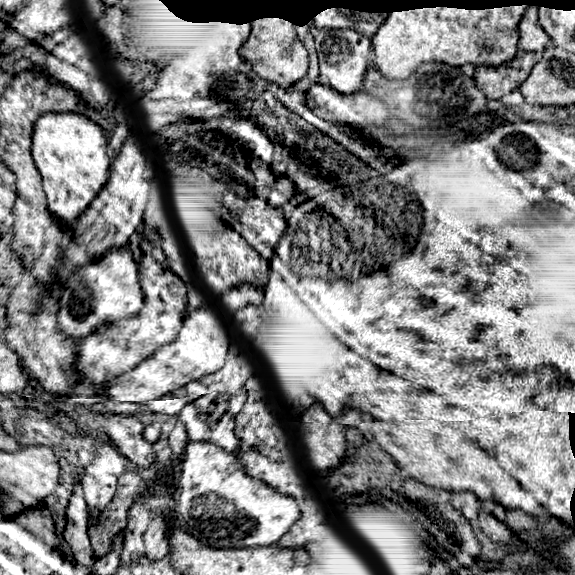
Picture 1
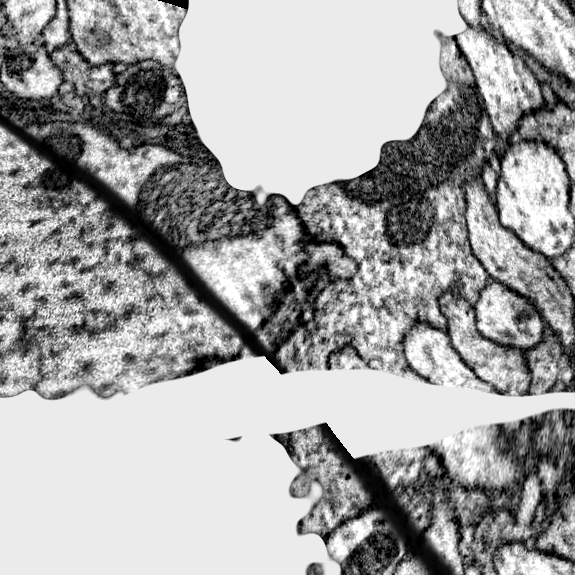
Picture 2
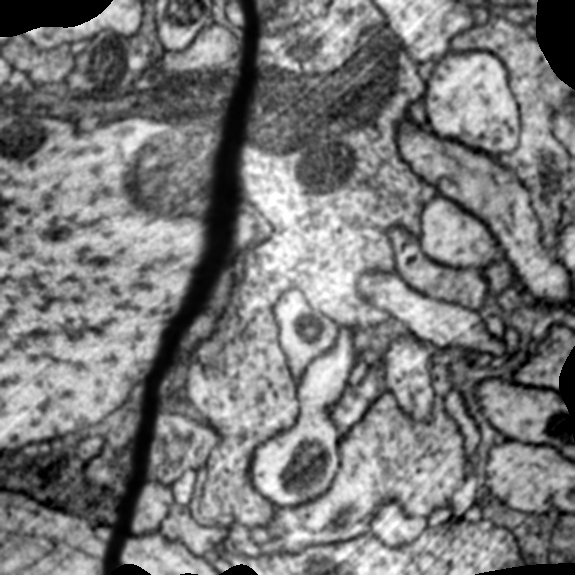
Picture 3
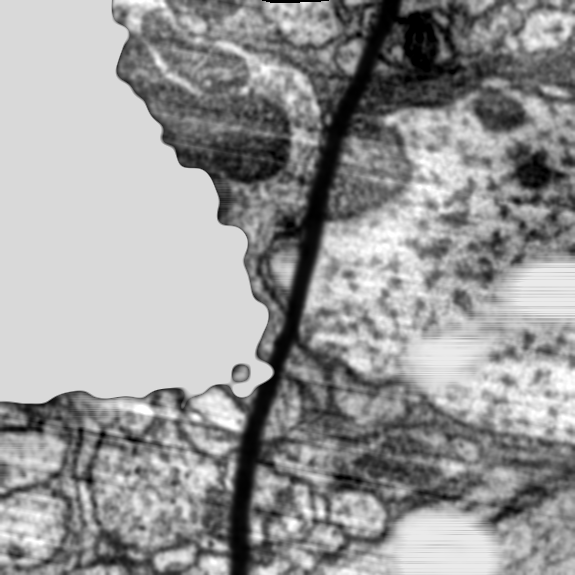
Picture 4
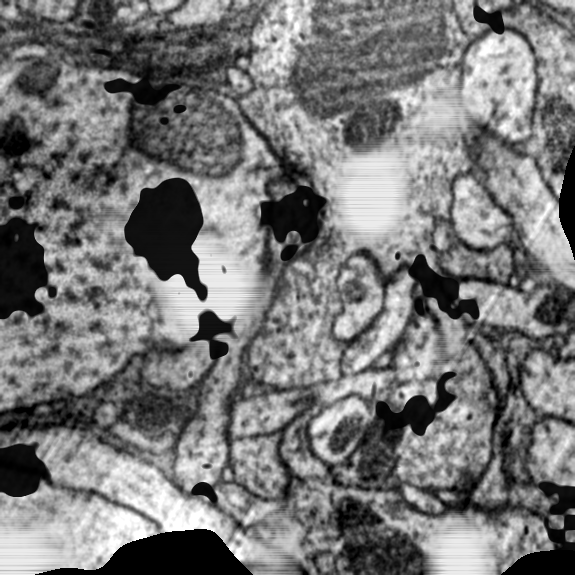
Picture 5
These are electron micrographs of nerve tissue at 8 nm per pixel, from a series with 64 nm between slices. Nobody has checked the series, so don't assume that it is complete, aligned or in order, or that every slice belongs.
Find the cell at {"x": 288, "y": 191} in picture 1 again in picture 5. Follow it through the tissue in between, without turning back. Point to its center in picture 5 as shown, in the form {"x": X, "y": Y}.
{"x": 240, "y": 82}

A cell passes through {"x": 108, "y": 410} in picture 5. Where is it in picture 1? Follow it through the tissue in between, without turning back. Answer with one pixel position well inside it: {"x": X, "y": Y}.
{"x": 467, "y": 504}

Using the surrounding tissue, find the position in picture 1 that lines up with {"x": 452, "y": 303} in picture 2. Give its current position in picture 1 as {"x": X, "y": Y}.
{"x": 165, "y": 290}

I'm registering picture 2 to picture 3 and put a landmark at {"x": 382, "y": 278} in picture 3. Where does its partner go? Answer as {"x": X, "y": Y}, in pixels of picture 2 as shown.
{"x": 439, "y": 351}

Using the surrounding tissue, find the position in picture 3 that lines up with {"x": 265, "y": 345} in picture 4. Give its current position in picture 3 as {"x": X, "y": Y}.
{"x": 270, "y": 309}

